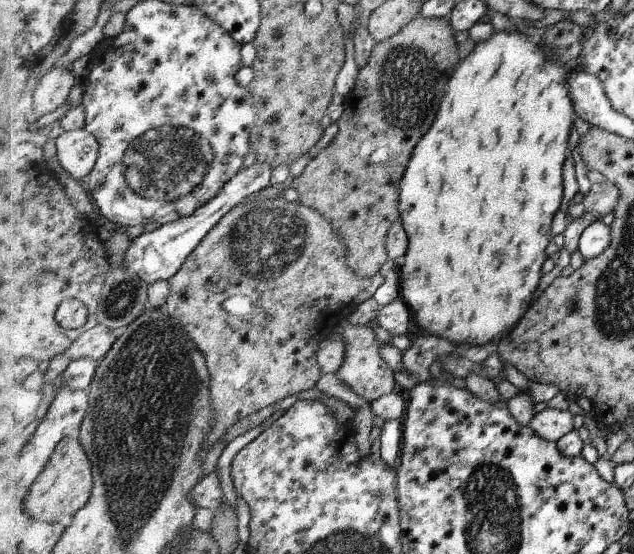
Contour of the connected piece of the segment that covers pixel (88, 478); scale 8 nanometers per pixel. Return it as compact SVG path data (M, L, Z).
M66 437L58 445L52 460L38 480L34 482L29 497L26 498L26 510L32 518L50 524L64 522L68 516L75 517L92 500L95 487L93 462L80 438Z

